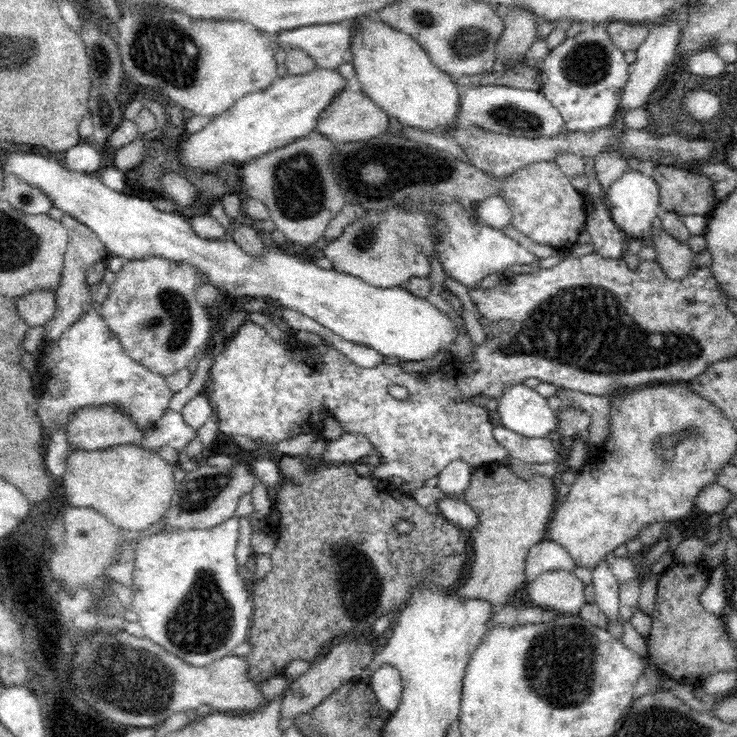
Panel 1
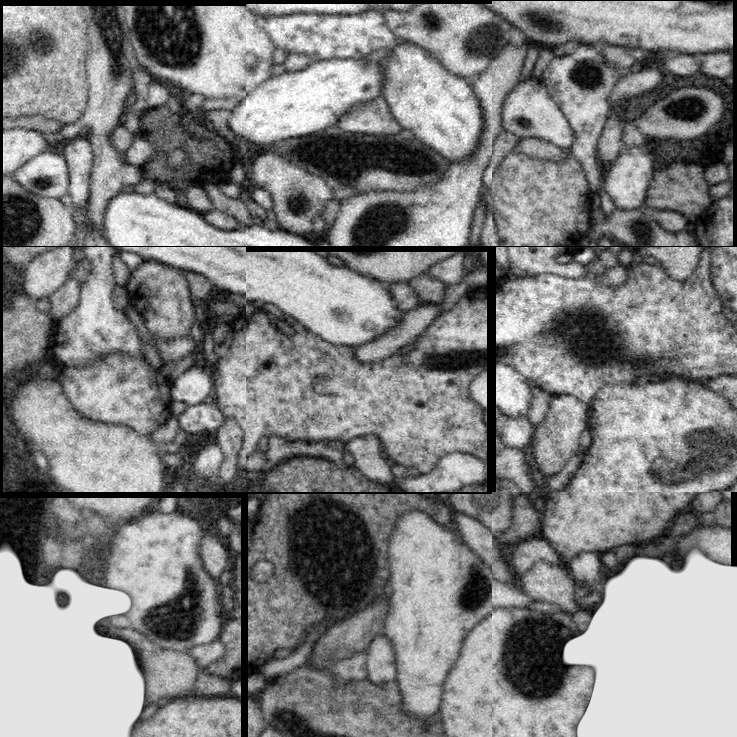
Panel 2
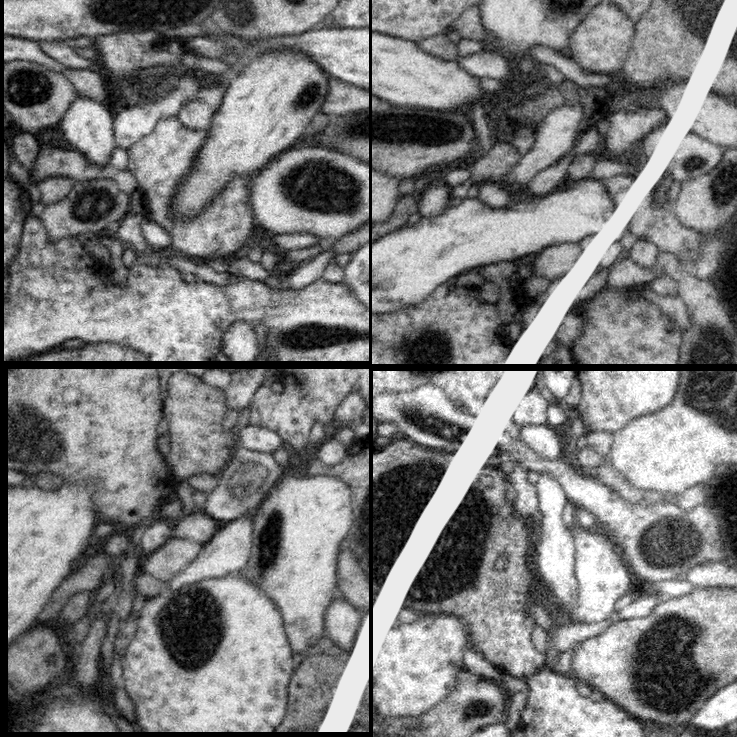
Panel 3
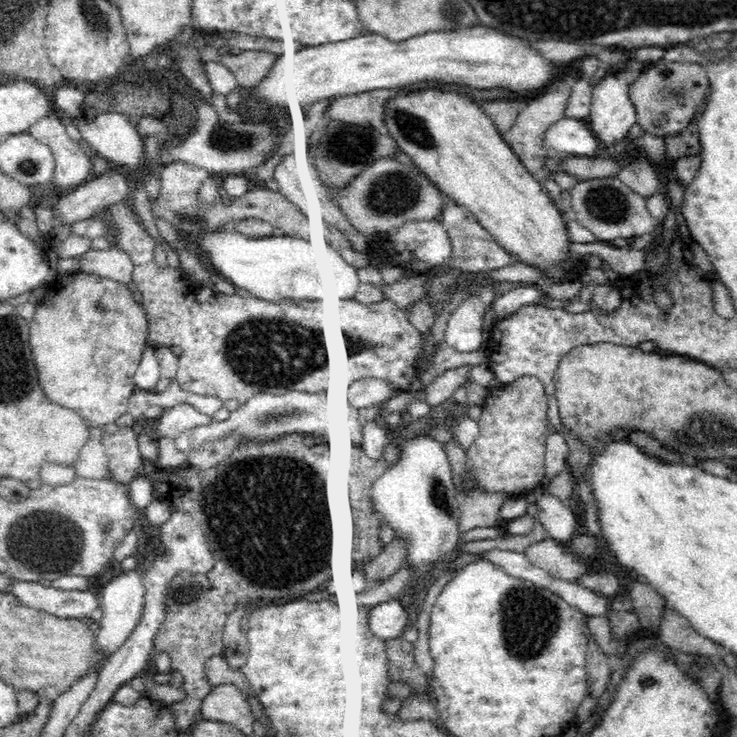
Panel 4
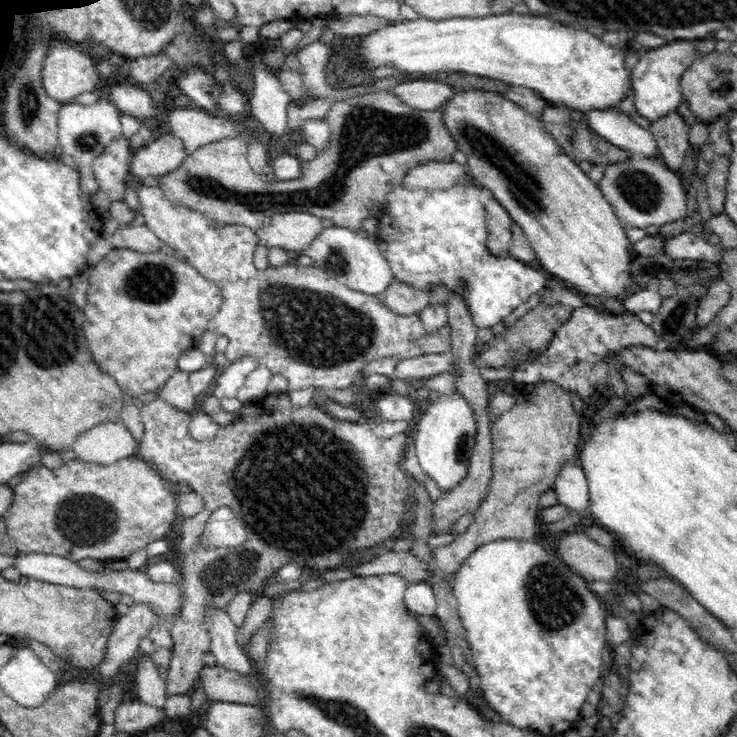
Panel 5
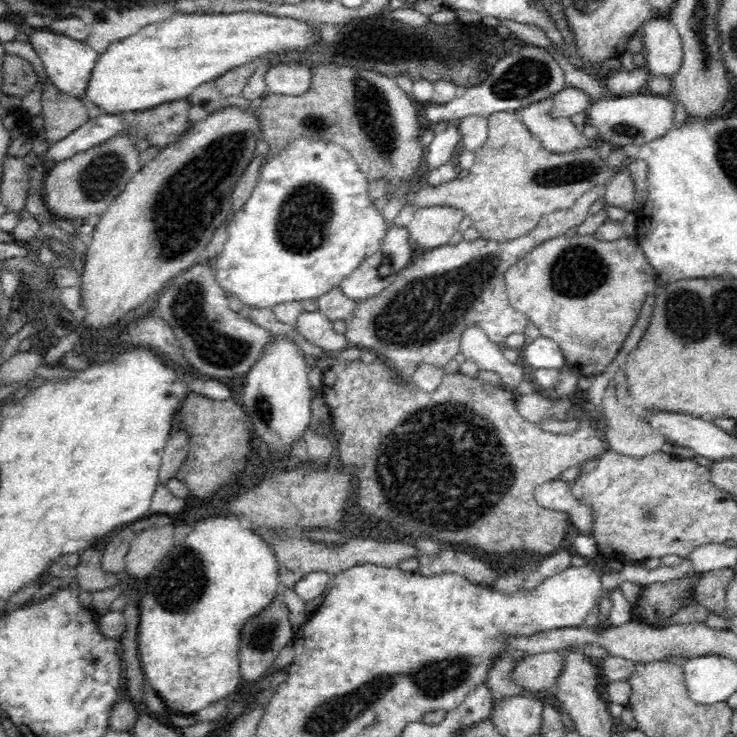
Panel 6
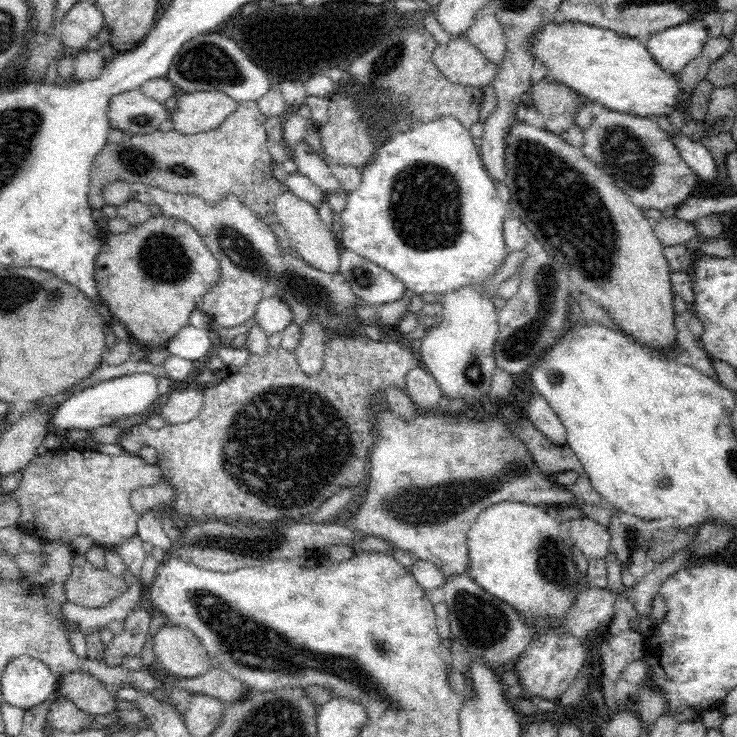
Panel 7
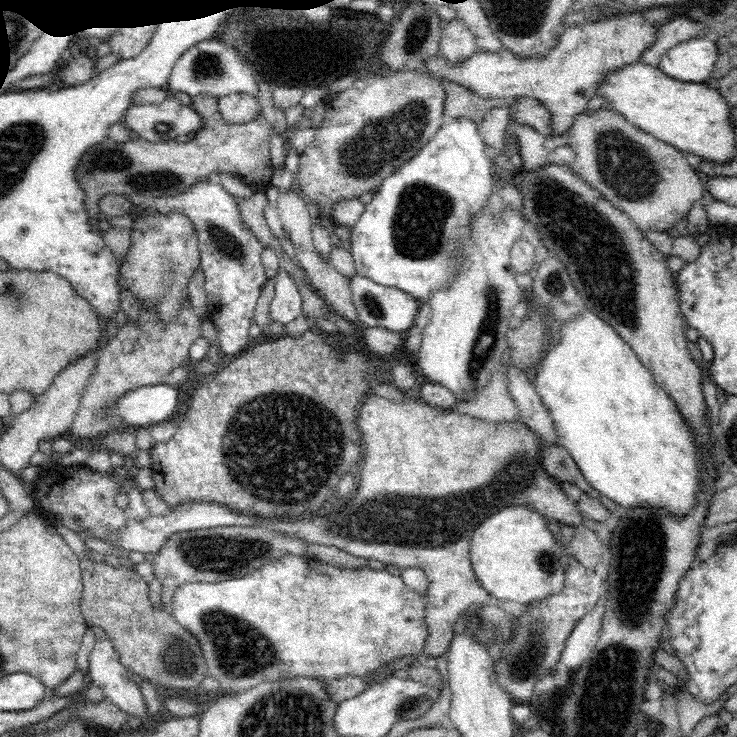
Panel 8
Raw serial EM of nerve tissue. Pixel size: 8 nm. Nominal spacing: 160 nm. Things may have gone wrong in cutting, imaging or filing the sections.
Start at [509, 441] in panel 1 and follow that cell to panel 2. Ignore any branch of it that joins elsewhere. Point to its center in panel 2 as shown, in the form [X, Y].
[516, 434]

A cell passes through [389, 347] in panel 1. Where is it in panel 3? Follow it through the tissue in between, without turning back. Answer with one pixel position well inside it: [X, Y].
[401, 269]

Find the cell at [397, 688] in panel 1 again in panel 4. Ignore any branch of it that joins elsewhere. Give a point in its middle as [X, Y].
[387, 620]

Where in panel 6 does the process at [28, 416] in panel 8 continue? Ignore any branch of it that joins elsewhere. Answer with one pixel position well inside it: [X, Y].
[735, 477]

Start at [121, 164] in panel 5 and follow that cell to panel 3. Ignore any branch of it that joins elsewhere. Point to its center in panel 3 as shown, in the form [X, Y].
[624, 129]

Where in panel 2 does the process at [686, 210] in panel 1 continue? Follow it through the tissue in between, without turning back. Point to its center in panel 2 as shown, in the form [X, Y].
[683, 188]

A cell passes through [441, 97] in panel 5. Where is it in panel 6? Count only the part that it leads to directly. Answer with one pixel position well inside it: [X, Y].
[294, 80]

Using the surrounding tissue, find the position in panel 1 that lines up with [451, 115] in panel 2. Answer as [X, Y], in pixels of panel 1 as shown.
[447, 107]

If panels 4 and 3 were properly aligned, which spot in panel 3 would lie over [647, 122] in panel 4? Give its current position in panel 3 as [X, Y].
[47, 109]

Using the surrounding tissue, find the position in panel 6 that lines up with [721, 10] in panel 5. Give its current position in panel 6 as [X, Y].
[15, 10]

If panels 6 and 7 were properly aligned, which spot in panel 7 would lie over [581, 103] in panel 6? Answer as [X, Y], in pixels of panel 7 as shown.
[155, 103]

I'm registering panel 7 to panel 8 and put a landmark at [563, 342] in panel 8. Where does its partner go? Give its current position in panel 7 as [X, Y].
[562, 317]

